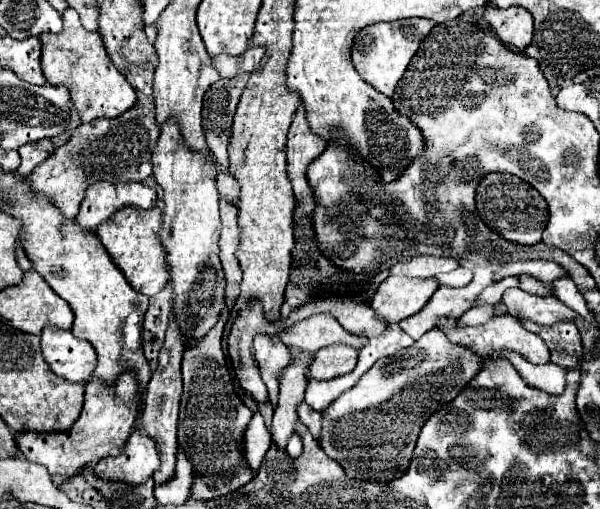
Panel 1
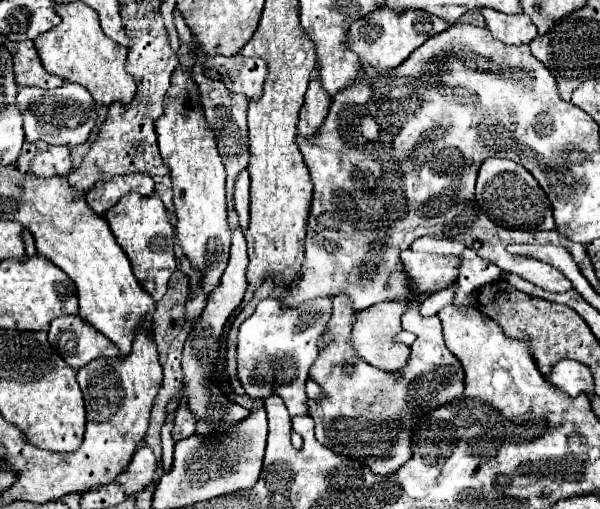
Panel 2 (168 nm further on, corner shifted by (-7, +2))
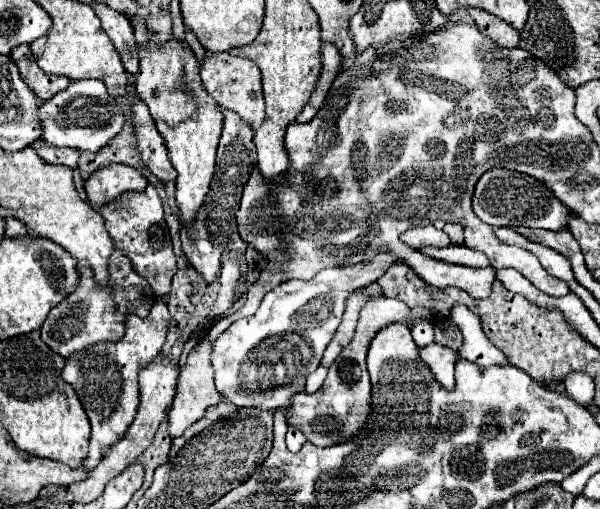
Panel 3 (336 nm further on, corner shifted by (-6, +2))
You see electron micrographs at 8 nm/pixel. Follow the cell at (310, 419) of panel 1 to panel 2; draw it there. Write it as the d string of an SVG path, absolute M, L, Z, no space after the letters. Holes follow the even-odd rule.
M274 298L260 302L254 314L242 322L238 332L238 378L244 384L246 394L256 400L278 394L284 400L290 416L298 416L300 412L308 414L308 368L318 356L316 342L324 332L330 314L330 298L318 298L302 304L300 308L282 308Z

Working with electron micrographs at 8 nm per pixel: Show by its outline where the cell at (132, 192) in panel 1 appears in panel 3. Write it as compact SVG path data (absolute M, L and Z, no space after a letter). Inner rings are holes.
M111 164L107 168L95 170L85 180L85 192L89 196L89 202L99 208L127 190L141 192L147 184L147 178L137 168L131 168L127 164Z

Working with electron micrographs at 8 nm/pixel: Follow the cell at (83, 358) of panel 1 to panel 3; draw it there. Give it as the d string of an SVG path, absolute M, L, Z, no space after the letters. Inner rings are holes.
M117 246L109 260L107 286L101 286L95 280L87 264L77 262L77 274L79 274L79 284L75 286L75 292L71 292L59 306L55 306L41 326L43 342L63 358L103 340L109 342L121 340L125 332L123 328L125 316L129 312L151 312L151 306L157 302L157 296L151 292L147 280L143 280L143 276L139 276L133 270L133 264L127 260L127 254Z

